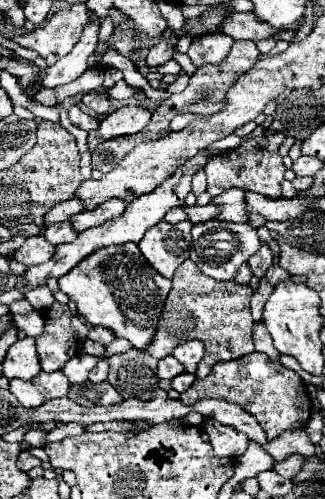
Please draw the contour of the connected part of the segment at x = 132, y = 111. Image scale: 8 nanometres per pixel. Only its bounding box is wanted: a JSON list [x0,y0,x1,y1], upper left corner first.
[88,106,152,152]

